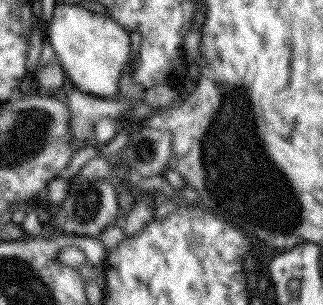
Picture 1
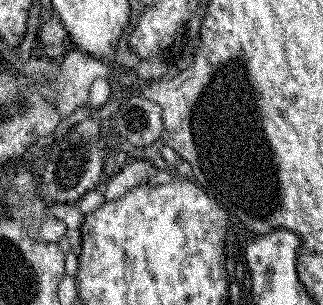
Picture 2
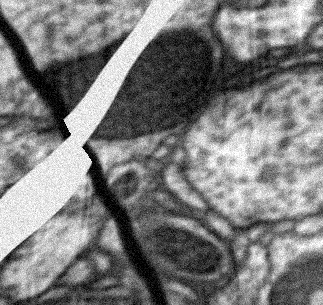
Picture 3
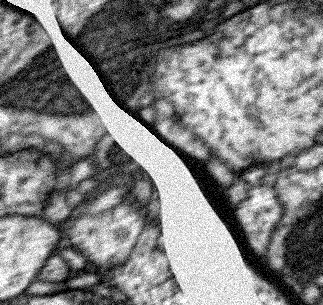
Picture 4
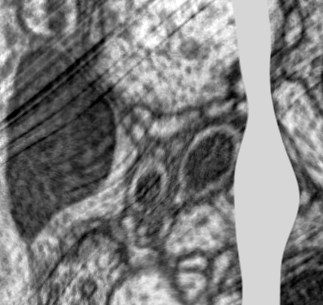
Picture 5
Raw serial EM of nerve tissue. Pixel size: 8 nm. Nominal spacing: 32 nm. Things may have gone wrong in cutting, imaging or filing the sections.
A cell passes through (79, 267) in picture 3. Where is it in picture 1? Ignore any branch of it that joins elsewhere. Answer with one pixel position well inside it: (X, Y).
(52, 76)

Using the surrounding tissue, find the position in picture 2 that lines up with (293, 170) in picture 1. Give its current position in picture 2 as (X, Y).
(277, 144)

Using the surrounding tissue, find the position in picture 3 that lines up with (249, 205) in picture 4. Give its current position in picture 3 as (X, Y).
(247, 263)

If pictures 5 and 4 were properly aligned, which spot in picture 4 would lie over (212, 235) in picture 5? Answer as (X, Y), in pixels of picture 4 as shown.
(110, 257)

